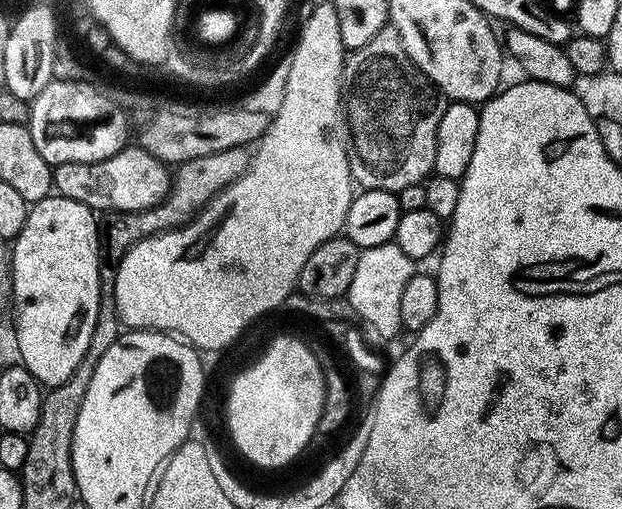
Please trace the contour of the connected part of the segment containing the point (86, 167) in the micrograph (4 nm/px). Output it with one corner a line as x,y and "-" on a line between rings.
126,145
98,163
58,163
53,167
56,194
79,201
94,213
146,211
158,207
169,192
170,182
170,168
136,145

